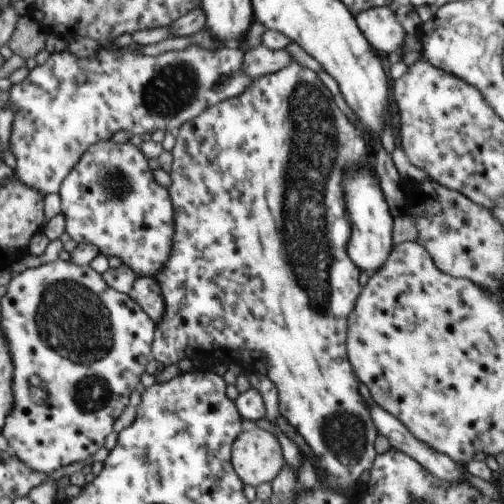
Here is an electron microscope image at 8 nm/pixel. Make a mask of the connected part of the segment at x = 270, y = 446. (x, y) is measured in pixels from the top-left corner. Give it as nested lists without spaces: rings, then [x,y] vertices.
[[[247,424],[232,444],[231,464],[244,485],[256,487],[274,480],[286,463],[274,434]]]

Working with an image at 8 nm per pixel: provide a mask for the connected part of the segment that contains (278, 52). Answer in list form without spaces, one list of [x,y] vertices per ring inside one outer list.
[[[259,44],[244,52],[242,71],[250,78],[275,74],[289,66],[294,60],[285,49],[268,49]]]

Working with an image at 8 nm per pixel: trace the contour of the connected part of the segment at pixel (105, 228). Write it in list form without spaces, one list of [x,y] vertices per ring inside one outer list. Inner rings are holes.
[[[103,141],[94,144],[72,168],[59,189],[61,214],[66,218],[65,238],[94,244],[106,257],[117,256],[139,277],[157,275],[169,260],[173,248],[174,210],[166,188],[154,181],[153,172],[139,148],[130,144]]]

